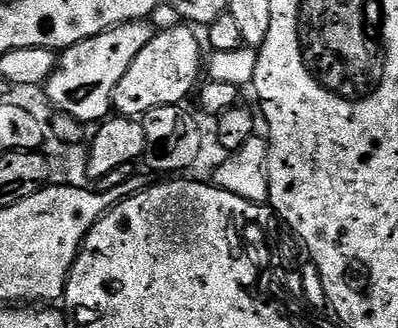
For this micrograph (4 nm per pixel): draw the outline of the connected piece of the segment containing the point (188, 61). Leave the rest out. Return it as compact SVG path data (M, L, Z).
M176 24L177 26L173 26L170 28L170 30L165 30L162 32L154 33L153 39L151 40L151 44L147 44L147 48L143 48L143 52L139 52L139 56L135 56L135 60L131 64L131 68L127 68L127 72L123 76L123 80L119 80L119 84L115 88L115 92L113 93L113 110L116 111L118 115L124 116L126 118L136 118L140 119L143 115L145 115L147 112L151 112L151 108L159 108L160 106L176 106L178 104L184 103L186 100L185 97L188 96L189 93L194 90L195 87L198 85L197 82L197 73L202 73L203 70L203 56L201 60L201 44L203 48L203 42L200 38L197 39L198 31L194 29L192 25L189 24Z

